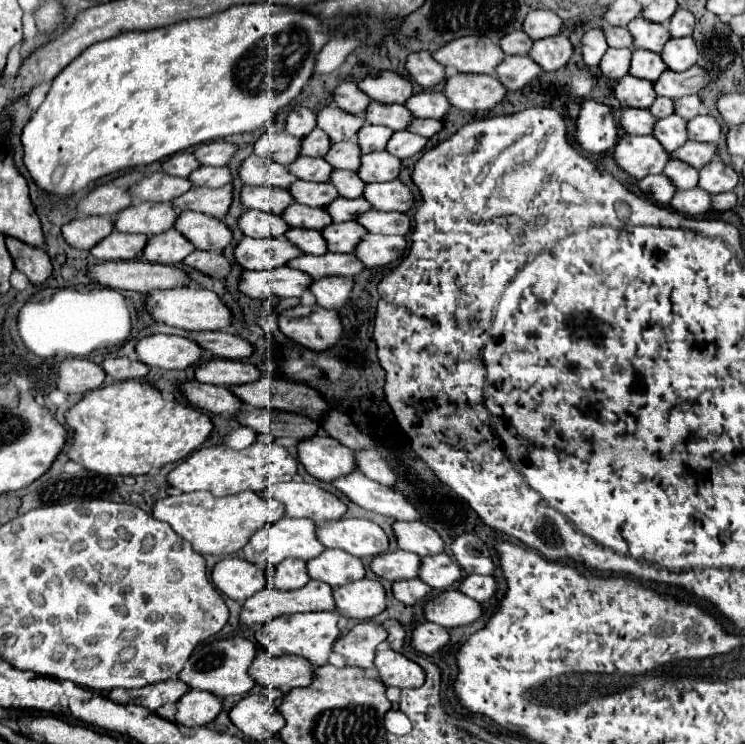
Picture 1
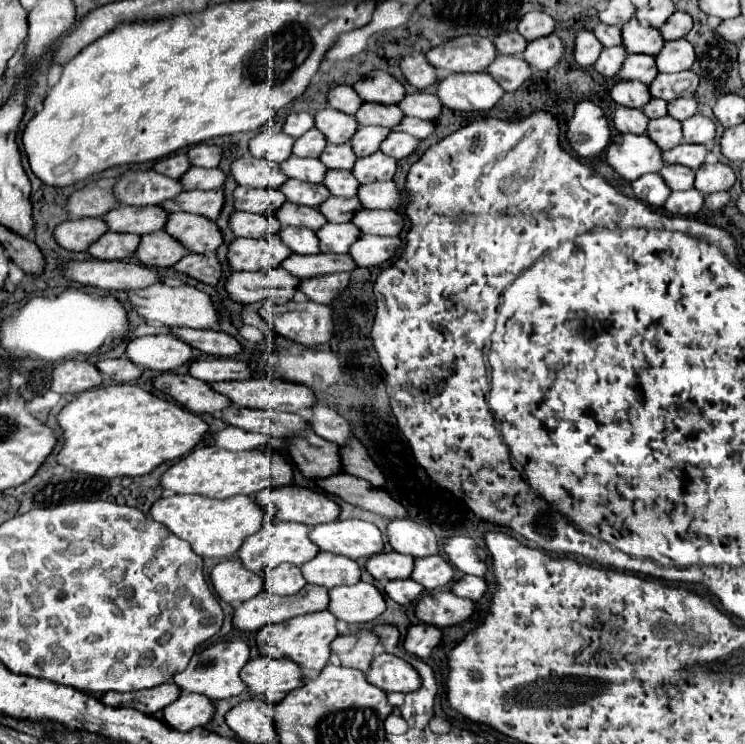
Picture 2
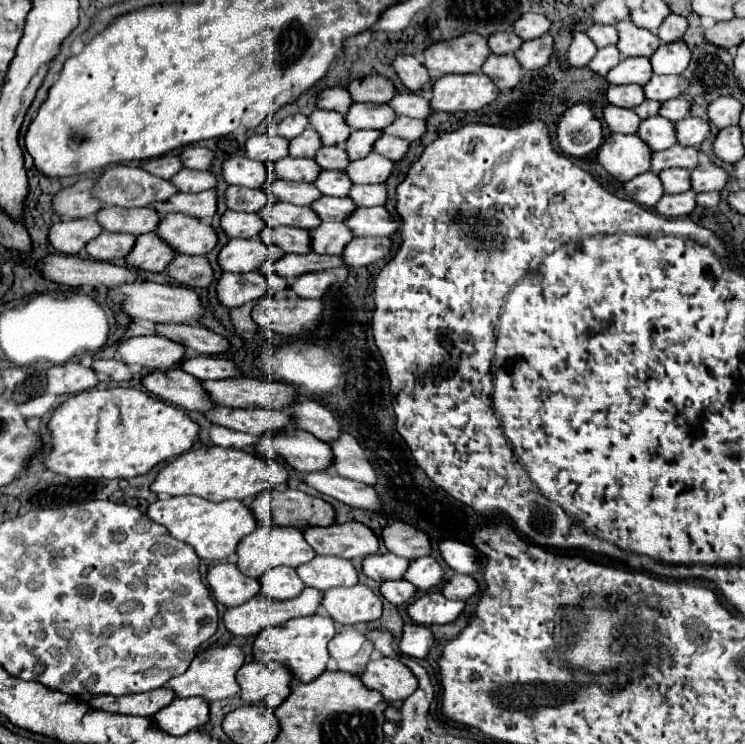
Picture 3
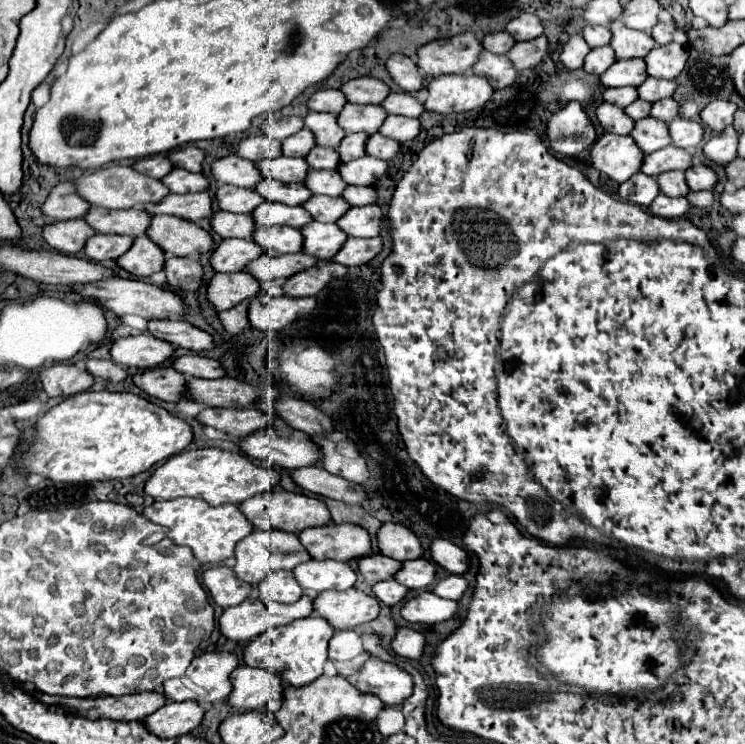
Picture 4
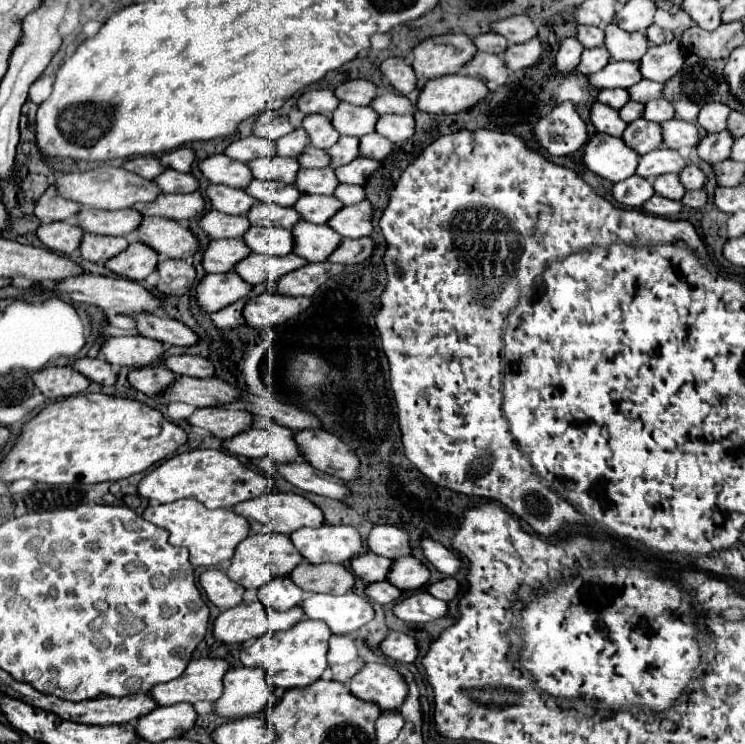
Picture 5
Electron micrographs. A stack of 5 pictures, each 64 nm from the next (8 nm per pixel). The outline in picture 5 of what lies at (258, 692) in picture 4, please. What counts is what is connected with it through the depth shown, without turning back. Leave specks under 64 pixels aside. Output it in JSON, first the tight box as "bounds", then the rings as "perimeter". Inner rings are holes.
{"bounds":[212,668,274,720],"perimeter":[[[230,668],[224,674],[222,684],[224,692],[216,700],[212,712],[226,720],[260,714],[268,706],[268,702],[274,702],[268,676],[264,676],[260,668]]]}

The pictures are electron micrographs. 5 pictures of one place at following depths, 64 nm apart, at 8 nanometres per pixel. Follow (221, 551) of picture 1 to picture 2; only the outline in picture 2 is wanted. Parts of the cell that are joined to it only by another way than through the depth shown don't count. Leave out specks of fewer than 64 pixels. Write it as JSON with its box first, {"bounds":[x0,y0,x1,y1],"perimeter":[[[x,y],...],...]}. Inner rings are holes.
{"bounds":[150,494,264,558],"perimeter":[[[176,494],[160,498],[152,504],[150,516],[164,524],[172,534],[190,542],[192,550],[202,558],[230,558],[238,552],[240,544],[254,532],[260,530],[264,520],[264,508],[254,504],[250,496],[236,496],[228,500],[212,500],[198,494]]]}

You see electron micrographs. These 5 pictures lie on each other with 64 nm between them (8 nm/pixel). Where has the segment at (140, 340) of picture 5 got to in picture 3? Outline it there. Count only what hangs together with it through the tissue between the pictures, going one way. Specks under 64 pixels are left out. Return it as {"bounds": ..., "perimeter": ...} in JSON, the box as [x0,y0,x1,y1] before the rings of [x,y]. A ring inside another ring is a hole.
{"bounds":[116,336,184,370],"perimeter":[[[136,336],[120,342],[116,356],[128,366],[142,366],[148,370],[168,370],[184,360],[184,346],[164,336]]]}

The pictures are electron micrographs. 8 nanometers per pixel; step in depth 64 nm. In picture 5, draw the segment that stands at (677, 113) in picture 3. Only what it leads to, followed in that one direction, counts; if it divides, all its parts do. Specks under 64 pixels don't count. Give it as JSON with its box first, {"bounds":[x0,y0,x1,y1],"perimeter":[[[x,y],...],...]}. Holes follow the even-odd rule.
{"bounds":[642,98,674,122],"perimeter":[[[664,98],[646,102],[644,114],[642,114],[642,118],[644,118],[644,120],[650,120],[650,122],[672,120],[672,116],[674,116],[674,108],[672,108],[672,104],[668,104],[668,100],[664,100]]]}

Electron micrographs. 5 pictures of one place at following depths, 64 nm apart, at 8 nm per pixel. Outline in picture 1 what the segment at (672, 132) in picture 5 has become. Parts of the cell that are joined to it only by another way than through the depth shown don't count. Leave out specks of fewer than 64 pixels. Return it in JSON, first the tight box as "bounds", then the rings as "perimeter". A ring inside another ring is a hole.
{"bounds":[686,114,720,144],"perimeter":[[[700,114],[692,120],[688,120],[686,124],[688,124],[688,140],[714,144],[720,138],[720,124],[708,114]]]}

